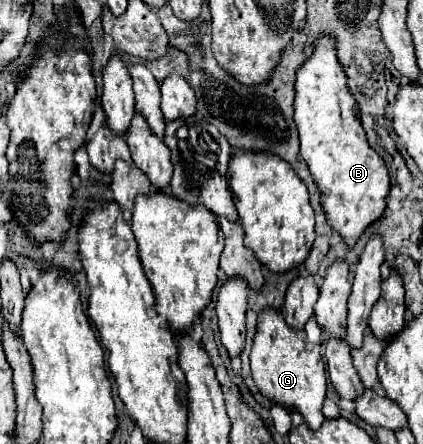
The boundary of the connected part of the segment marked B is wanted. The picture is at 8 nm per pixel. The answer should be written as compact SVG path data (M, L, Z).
M321 34L313 54L295 74L295 124L301 140L301 156L319 184L327 220L343 240L353 246L363 230L383 214L389 194L389 174L379 154L367 144L365 130L357 118L357 102L347 86L347 74L335 52L337 38Z

